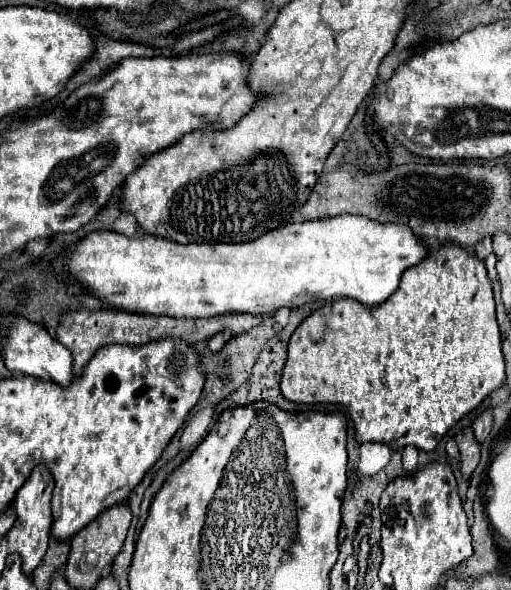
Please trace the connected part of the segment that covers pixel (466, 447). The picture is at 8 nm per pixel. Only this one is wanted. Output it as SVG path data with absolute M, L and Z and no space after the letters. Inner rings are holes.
M466 428L466 430L460 430L456 436L454 436L458 448L460 448L460 470L462 470L462 476L466 480L470 480L474 468L478 466L480 462L480 444L474 440L474 432L472 428Z

